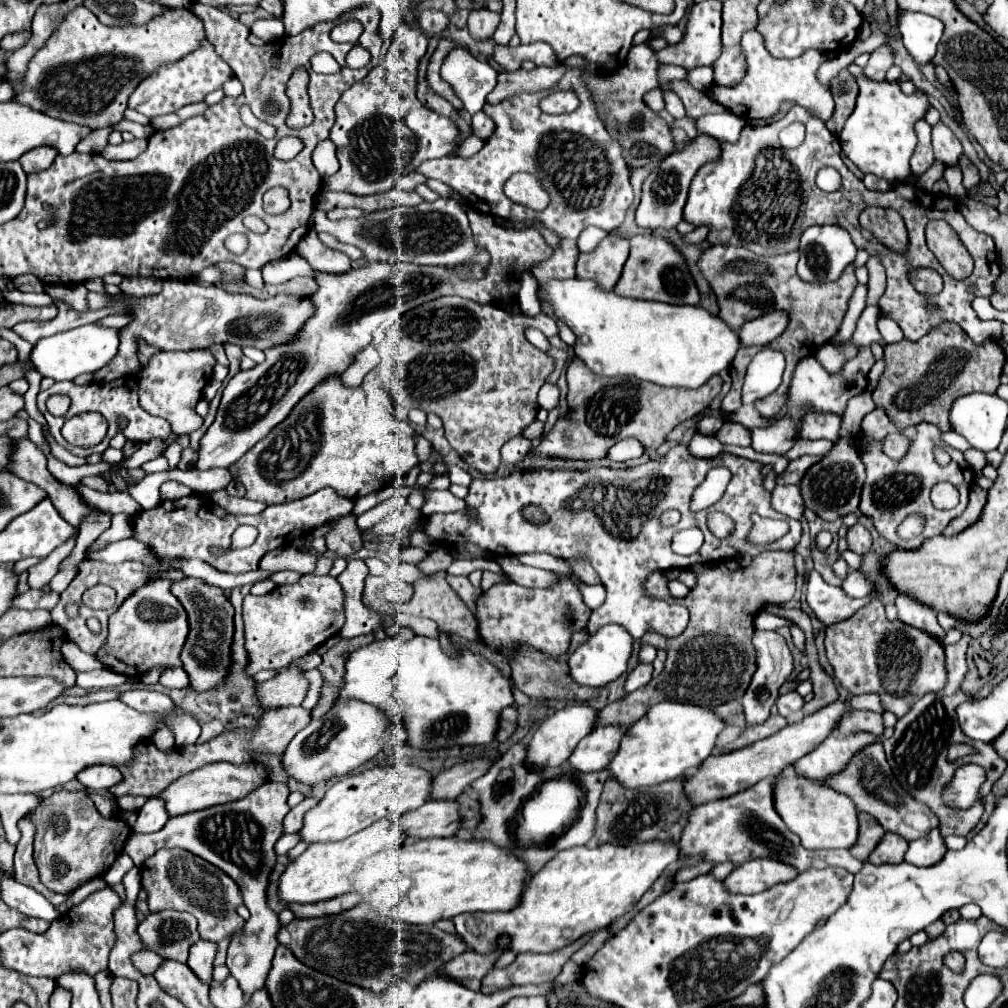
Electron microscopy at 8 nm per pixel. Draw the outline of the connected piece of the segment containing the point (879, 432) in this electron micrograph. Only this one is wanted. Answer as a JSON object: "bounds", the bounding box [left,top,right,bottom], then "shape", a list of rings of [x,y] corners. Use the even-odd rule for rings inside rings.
{"bounds":[859,408,975,550],"shape":[[[875,408],[871,414],[867,414],[867,416],[863,418],[863,432],[865,432],[867,436],[871,436],[875,444],[871,446],[871,450],[869,450],[867,454],[861,456],[861,460],[863,460],[865,466],[867,466],[867,480],[865,480],[865,484],[863,484],[859,510],[861,510],[865,516],[869,516],[869,518],[873,520],[875,528],[879,530],[879,534],[885,536],[889,542],[893,542],[895,546],[905,548],[905,550],[917,548],[917,546],[921,546],[923,540],[941,534],[941,532],[947,528],[947,524],[949,524],[955,516],[959,516],[959,514],[955,512],[955,508],[953,508],[953,510],[935,510],[935,508],[931,506],[929,492],[931,492],[931,488],[933,488],[937,482],[943,482],[943,480],[951,482],[951,484],[959,490],[959,494],[961,494],[961,502],[959,502],[959,504],[961,504],[961,512],[967,508],[969,490],[971,490],[971,486],[973,486],[973,482],[975,482],[973,468],[967,464],[963,452],[959,452],[959,450],[955,450],[955,448],[951,448],[951,446],[947,446],[947,444],[945,444],[945,448],[947,448],[947,452],[951,454],[951,462],[949,462],[947,466],[939,466],[939,464],[935,462],[935,458],[933,458],[933,446],[943,444],[943,440],[941,440],[941,430],[939,430],[935,424],[921,422],[921,424],[917,424],[917,426],[911,426],[911,428],[905,428],[905,430],[903,430],[903,434],[913,440],[913,446],[911,446],[909,454],[907,454],[903,460],[899,460],[899,462],[895,462],[895,460],[891,460],[891,458],[887,458],[887,456],[883,454],[883,446],[881,446],[881,444],[883,444],[883,438],[885,438],[887,434],[891,434],[891,432],[897,432],[897,428],[891,424],[891,420],[887,418],[887,414],[885,414],[883,408]],[[911,512],[923,512],[923,514],[927,516],[925,530],[923,530],[923,534],[919,536],[919,540],[901,540],[901,538],[897,536],[897,526],[899,526]]]}

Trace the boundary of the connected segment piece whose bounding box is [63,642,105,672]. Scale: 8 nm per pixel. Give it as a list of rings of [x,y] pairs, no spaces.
[[[65,642],[63,654],[75,672],[89,672],[89,670],[103,670],[105,668],[103,664],[99,664],[99,660],[95,656],[81,652],[75,642]]]

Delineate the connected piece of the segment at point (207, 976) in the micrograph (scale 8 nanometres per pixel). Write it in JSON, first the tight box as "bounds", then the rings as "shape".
{"bounds":[187,940,217,982],"shape":[[[199,940],[199,942],[193,944],[191,950],[189,950],[189,962],[187,962],[187,966],[189,966],[197,976],[201,976],[203,982],[211,982],[215,954],[217,954],[217,944],[215,944],[215,942]]]}

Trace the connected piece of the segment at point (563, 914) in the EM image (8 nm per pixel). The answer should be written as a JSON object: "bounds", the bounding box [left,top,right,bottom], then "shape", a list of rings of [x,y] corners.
{"bounds":[453,842,679,954],"shape":[[[637,842],[629,846],[617,846],[617,844],[603,844],[597,848],[577,846],[569,850],[561,850],[551,862],[547,862],[533,878],[529,880],[521,904],[511,912],[477,912],[477,914],[461,914],[453,918],[457,934],[467,942],[469,948],[475,952],[493,952],[497,950],[497,938],[507,934],[511,936],[509,950],[515,950],[517,954],[523,952],[553,952],[569,942],[581,938],[587,932],[597,932],[601,928],[607,928],[611,922],[621,918],[623,914],[631,912],[633,906],[641,900],[641,896],[653,886],[653,882],[661,876],[661,872],[675,860],[679,860],[679,844],[677,842]]]}

